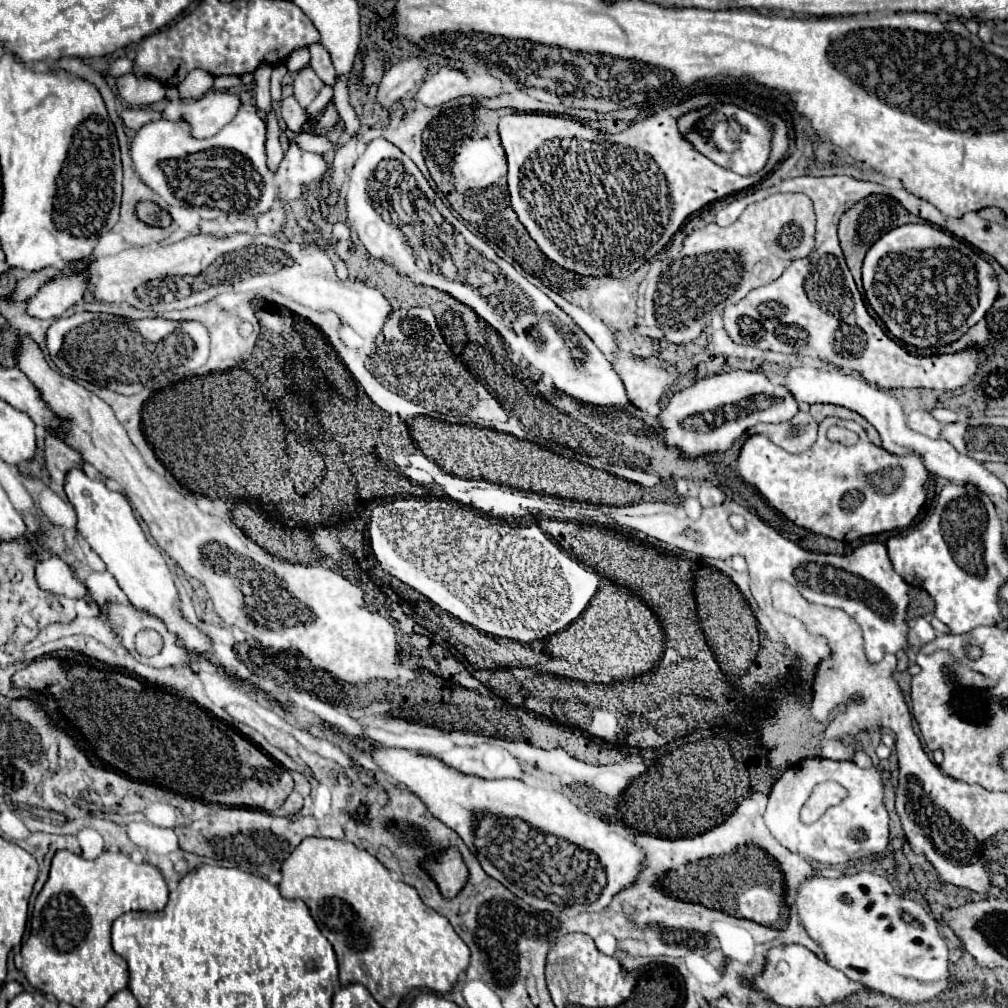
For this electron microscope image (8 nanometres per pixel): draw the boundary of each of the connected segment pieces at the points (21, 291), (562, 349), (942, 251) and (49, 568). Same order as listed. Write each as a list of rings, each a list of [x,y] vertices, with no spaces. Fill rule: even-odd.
[[[28,276],[24,280],[18,282],[16,286],[16,292],[14,292],[14,300],[30,300],[40,288],[40,278],[38,276]]]
[[[372,140],[366,146],[364,154],[350,172],[346,204],[348,226],[358,232],[360,242],[366,246],[372,258],[384,260],[418,286],[438,288],[458,302],[470,306],[504,338],[512,354],[524,358],[532,368],[548,374],[552,384],[568,396],[596,406],[626,404],[620,376],[608,358],[588,338],[588,334],[540,288],[528,282],[512,264],[500,258],[484,236],[474,234],[462,220],[458,220],[436,196],[416,164],[394,144],[388,140]],[[440,210],[446,214],[446,218],[450,218],[450,222],[454,222],[454,226],[458,226],[458,230],[462,230],[464,238],[440,214]],[[470,242],[476,242],[482,254],[476,250],[476,246],[470,246]],[[488,258],[494,258],[498,266]]]
[[[906,224],[886,232],[868,250],[862,266],[862,280],[866,298],[870,306],[876,310],[876,314],[882,318],[882,322],[908,322],[908,334],[904,342],[916,348],[940,348],[940,344],[956,342],[970,326],[984,318],[984,314],[992,308],[994,300],[998,298],[998,280],[992,266],[970,244],[932,224]],[[946,284],[956,284],[956,300],[948,294]],[[924,334],[934,336],[930,340],[932,344],[924,344],[928,340],[916,344],[916,338],[924,338]]]
[[[52,556],[46,562],[40,562],[36,566],[36,580],[38,580],[40,588],[54,592],[54,594],[62,594],[62,596],[70,596],[70,598],[86,596],[86,588],[74,578],[68,564],[64,564],[56,556]]]

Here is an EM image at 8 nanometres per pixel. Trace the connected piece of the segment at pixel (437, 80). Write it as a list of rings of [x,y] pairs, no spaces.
[[[444,66],[440,72],[424,80],[416,92],[416,98],[426,106],[440,106],[462,96],[494,98],[502,92],[502,82],[490,74],[464,74],[456,68]]]

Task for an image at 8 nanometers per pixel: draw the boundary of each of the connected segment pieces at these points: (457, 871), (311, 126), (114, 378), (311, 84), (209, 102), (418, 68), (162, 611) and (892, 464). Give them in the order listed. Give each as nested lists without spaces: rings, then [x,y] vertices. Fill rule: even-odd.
[[[446,850],[446,854],[438,858],[424,860],[424,868],[436,880],[438,888],[446,898],[458,894],[458,890],[466,884],[466,866],[462,866],[462,858],[458,850]]]
[[[328,102],[326,108],[316,116],[316,120],[308,120],[308,122],[302,126],[300,132],[302,132],[302,134],[318,136],[318,134],[324,134],[324,132],[332,130],[336,124],[338,124],[336,106],[334,106],[334,102]]]
[[[80,312],[70,318],[58,318],[48,328],[46,344],[62,374],[118,390],[120,394],[136,394],[146,386],[162,390],[170,382],[194,376],[208,362],[210,338],[200,322],[128,320],[112,314]]]
[[[306,66],[306,68],[302,68],[302,70],[298,72],[298,76],[294,78],[294,96],[296,96],[296,100],[300,102],[302,108],[308,108],[310,102],[312,102],[312,100],[316,98],[316,94],[320,92],[322,86],[324,86],[324,84],[322,84],[322,80],[318,78],[318,74],[316,74],[310,66]]]
[[[210,90],[198,100],[170,100],[164,108],[164,116],[170,120],[184,118],[190,122],[194,138],[210,138],[236,116],[240,106],[242,102],[236,94],[228,90]]]
[[[408,56],[398,66],[392,66],[380,82],[378,102],[388,108],[394,100],[410,94],[418,86],[418,82],[426,78],[426,66],[428,64],[418,56]]]
[[[72,468],[66,472],[64,492],[76,510],[78,534],[102,558],[102,562],[106,564],[106,570],[116,578],[118,586],[124,590],[124,594],[128,596],[132,606],[136,610],[142,610],[142,612],[162,620],[166,624],[168,632],[172,632],[178,638],[178,644],[186,652],[210,660],[212,664],[220,666],[230,676],[238,676],[238,670],[234,666],[224,666],[222,660],[212,652],[210,636],[182,616],[178,588],[174,586],[172,574],[170,574],[162,554],[146,540],[146,536],[132,512],[128,498],[122,492],[110,490],[104,482],[88,478],[82,472],[82,468]]]
[[[824,418],[820,422],[818,440],[814,446],[802,454],[786,454],[782,448],[774,446],[766,436],[750,436],[746,444],[742,446],[742,452],[738,456],[738,472],[740,476],[752,484],[780,514],[784,514],[788,520],[792,520],[796,526],[802,526],[806,530],[812,530],[816,534],[840,540],[840,542],[852,542],[862,536],[890,532],[896,528],[908,528],[915,521],[922,504],[925,504],[927,493],[925,484],[929,478],[929,472],[924,468],[922,458],[918,456],[898,456],[890,454],[884,448],[874,446],[860,424],[852,420],[842,418]],[[830,426],[844,426],[860,436],[856,446],[842,446],[836,442],[830,442],[826,438],[826,430]]]

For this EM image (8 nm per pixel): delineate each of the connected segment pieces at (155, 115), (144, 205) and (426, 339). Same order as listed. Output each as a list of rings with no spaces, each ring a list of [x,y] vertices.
[[[146,106],[146,108],[126,108],[120,116],[122,116],[124,124],[126,124],[130,130],[140,130],[144,124],[162,118],[162,112],[156,112],[156,110],[152,110],[150,106]]]
[[[140,202],[136,208],[138,208],[138,218],[144,220],[146,224],[162,226],[162,228],[170,224],[170,214],[166,208],[160,208],[152,202]]]
[[[410,308],[410,310],[394,310],[390,322],[382,328],[382,334],[376,338],[376,398],[370,398],[376,406],[380,406],[388,414],[398,414],[402,420],[412,420],[416,416],[430,416],[434,420],[452,422],[452,424],[474,424],[492,428],[498,432],[506,432],[516,436],[516,428],[524,428],[518,416],[508,416],[506,410],[484,390],[484,386],[458,362],[458,356],[444,342],[436,318],[430,308]]]

